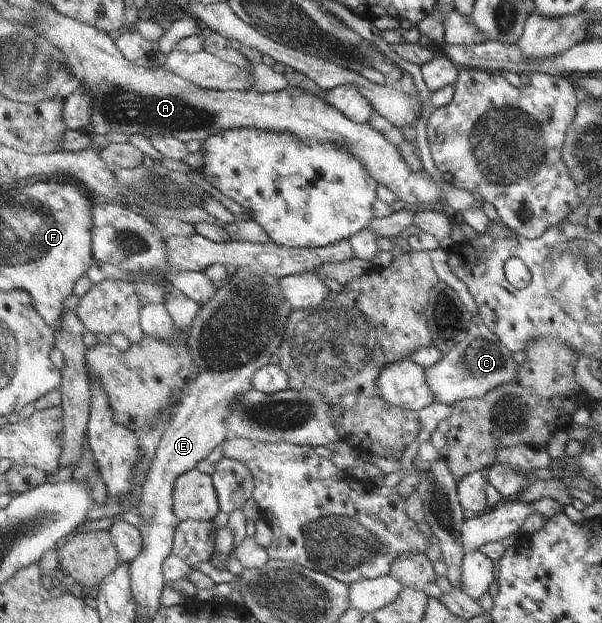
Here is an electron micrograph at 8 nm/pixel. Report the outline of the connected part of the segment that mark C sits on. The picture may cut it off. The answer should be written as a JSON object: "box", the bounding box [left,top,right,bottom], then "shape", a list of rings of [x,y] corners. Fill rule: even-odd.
{"box":[426,310,520,406],"shape":[[[478,310],[467,339],[458,343],[437,365],[426,368],[430,388],[440,404],[454,406],[463,400],[482,398],[498,387],[513,383],[518,376],[520,366],[513,362],[513,352],[488,329],[479,313]]]}

